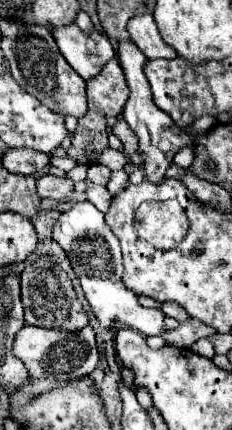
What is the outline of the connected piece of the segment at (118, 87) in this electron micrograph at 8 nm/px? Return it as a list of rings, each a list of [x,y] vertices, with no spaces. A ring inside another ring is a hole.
[[[114,58],[104,66],[104,70],[96,78],[92,78],[88,82],[88,112],[86,112],[86,116],[82,116],[78,120],[78,128],[74,132],[72,146],[68,148],[70,158],[76,158],[78,162],[86,162],[86,156],[98,154],[100,150],[108,148],[108,140],[104,140],[106,138],[106,118],[122,114],[122,108],[124,108],[128,96],[130,94],[128,94],[128,88],[126,88],[124,72],[122,72],[118,60]]]

